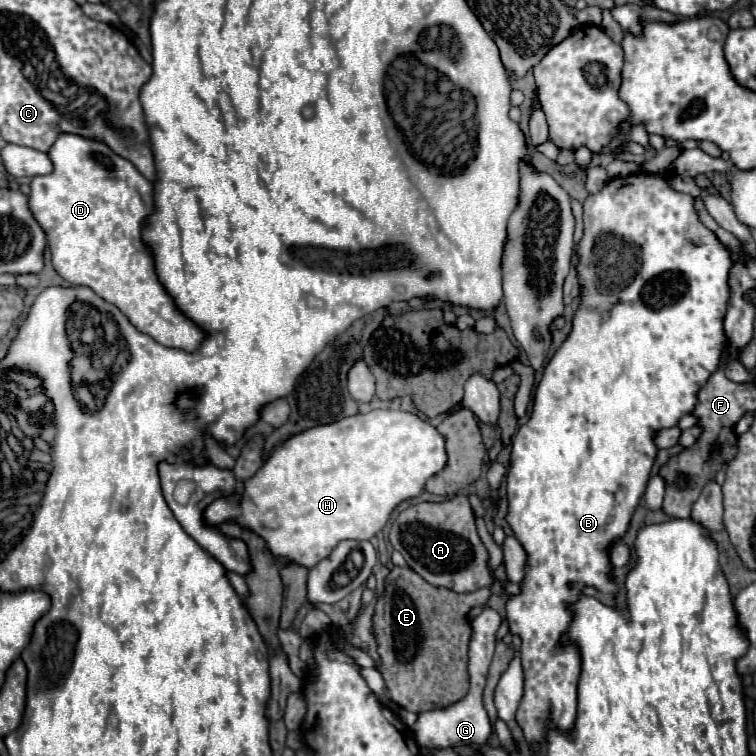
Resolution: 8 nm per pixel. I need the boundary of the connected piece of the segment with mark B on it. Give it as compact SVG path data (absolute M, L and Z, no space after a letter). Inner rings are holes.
M637 172L637 174L625 176L625 178L613 178L613 180L609 180L609 182L605 184L603 190L599 190L597 194L587 196L587 200L583 202L583 238L581 238L581 242L579 242L579 246L577 246L577 258L579 258L579 262L577 262L577 278L579 278L579 286L581 286L581 302L579 302L579 308L577 308L577 312L575 312L575 316L573 316L573 328L571 328L569 336L565 338L565 342L559 346L559 350L553 354L553 358L549 360L549 364L547 364L545 370L543 370L543 378L541 378L541 382L537 384L537 390L535 390L533 412L531 412L529 422L523 424L523 426L519 428L519 432L513 436L513 446L511 446L511 468L509 468L509 474L507 474L507 500L509 500L509 516L507 516L507 522L511 524L511 528L513 528L515 536L517 536L517 540L519 540L519 542L523 544L523 548L527 550L529 560L527 560L527 576L525 576L525 580L523 580L523 584L521 584L521 594L519 594L519 596L513 596L513 598L509 600L509 604L507 604L507 618L509 618L511 634L519 634L519 636L521 636L521 664L523 664L523 672L525 672L525 694L523 694L521 706L519 706L519 710L517 710L517 722L519 722L519 726L523 728L527 742L529 742L529 744L535 744L535 748L537 748L537 744L541 742L541 736L545 736L545 722L547 722L547 720L553 720L563 732L569 732L569 728L573 726L575 714L577 714L577 680L579 680L579 672L581 672L581 658L579 658L577 648L573 648L573 646L559 646L561 632L565 632L565 628L569 628L569 620L571 620L571 612L567 610L567 604L573 602L573 600L577 600L577 596L579 596L581 592L585 592L585 594L593 594L593 596L597 596L599 600L605 600L605 604L615 604L615 602L613 602L613 596L615 596L615 584L607 578L607 576L609 576L609 570L611 570L611 564L609 564L609 560L605 560L605 552L601 552L601 548L605 548L605 544L607 544L609 540L613 540L613 538L625 534L625 530L627 530L627 526L629 526L629 520L631 520L631 516L633 516L633 510L635 510L635 506L639 504L639 500L643 498L643 492L645 492L645 486L647 486L647 480L649 480L649 472L651 472L653 462L655 462L655 458L657 458L655 434L657 434L659 430L663 430L663 428L673 428L673 426L677 426L677 422L679 422L681 416L685 416L685 414L689 414L689 412L695 410L699 390L705 386L705 382L709 380L709 376L719 368L721 354L723 354L723 350L727 348L727 336L725 336L723 320L725 320L725 312L727 312L729 298L731 298L731 290L729 290L729 270L731 270L731 266L733 266L733 258L731 258L729 250L719 242L719 238L715 236L715 232L709 230L709 228L699 220L699 214L697 214L697 210L695 210L695 198L689 196L689 194L683 194L683 192L673 190L673 188L669 186L669 180L667 180L667 178L669 178L669 176L665 176L665 174L647 174L647 172ZM565 392L567 392L567 394L577 392L579 398L577 398L577 400L573 400L573 398L563 398Z

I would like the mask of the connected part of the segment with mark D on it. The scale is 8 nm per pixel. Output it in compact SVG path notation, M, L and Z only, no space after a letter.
M61 132L47 154L53 162L53 172L31 178L29 210L47 234L55 270L69 284L89 286L97 296L115 304L121 312L125 312L125 316L129 316L137 330L153 336L159 344L193 352L205 334L191 320L185 320L181 312L177 312L173 298L161 288L161 282L153 272L153 258L149 250L141 242L141 218L147 218L153 212L153 184L145 180L145 176L141 176L129 160L117 156L107 144L93 138Z

